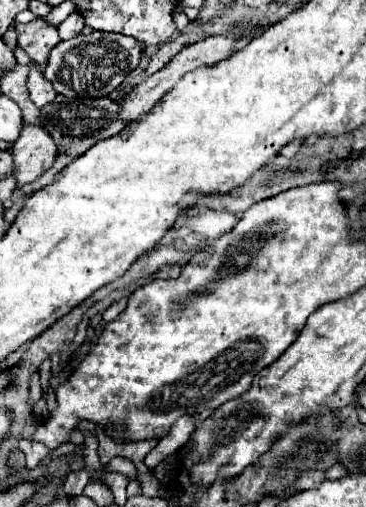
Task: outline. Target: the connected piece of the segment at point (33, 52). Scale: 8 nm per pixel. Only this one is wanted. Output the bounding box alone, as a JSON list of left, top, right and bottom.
[17,19,61,67]

